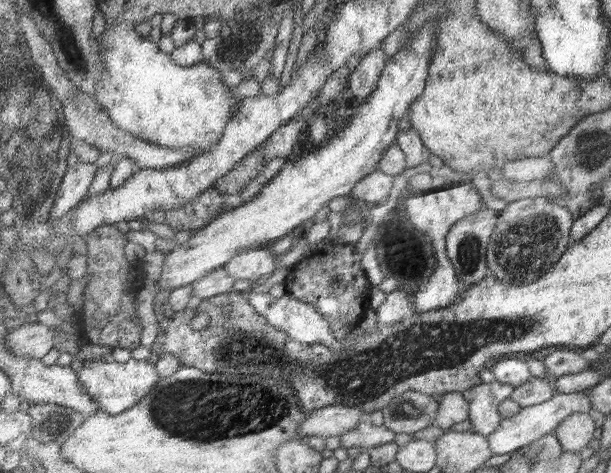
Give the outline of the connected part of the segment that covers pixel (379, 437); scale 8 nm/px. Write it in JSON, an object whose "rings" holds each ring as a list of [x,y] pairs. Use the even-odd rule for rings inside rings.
{"rings":[[[363,418],[355,430],[340,436],[340,445],[346,449],[352,446],[358,446],[362,449],[376,448],[394,442],[396,433],[384,426],[372,425],[368,419]]]}

